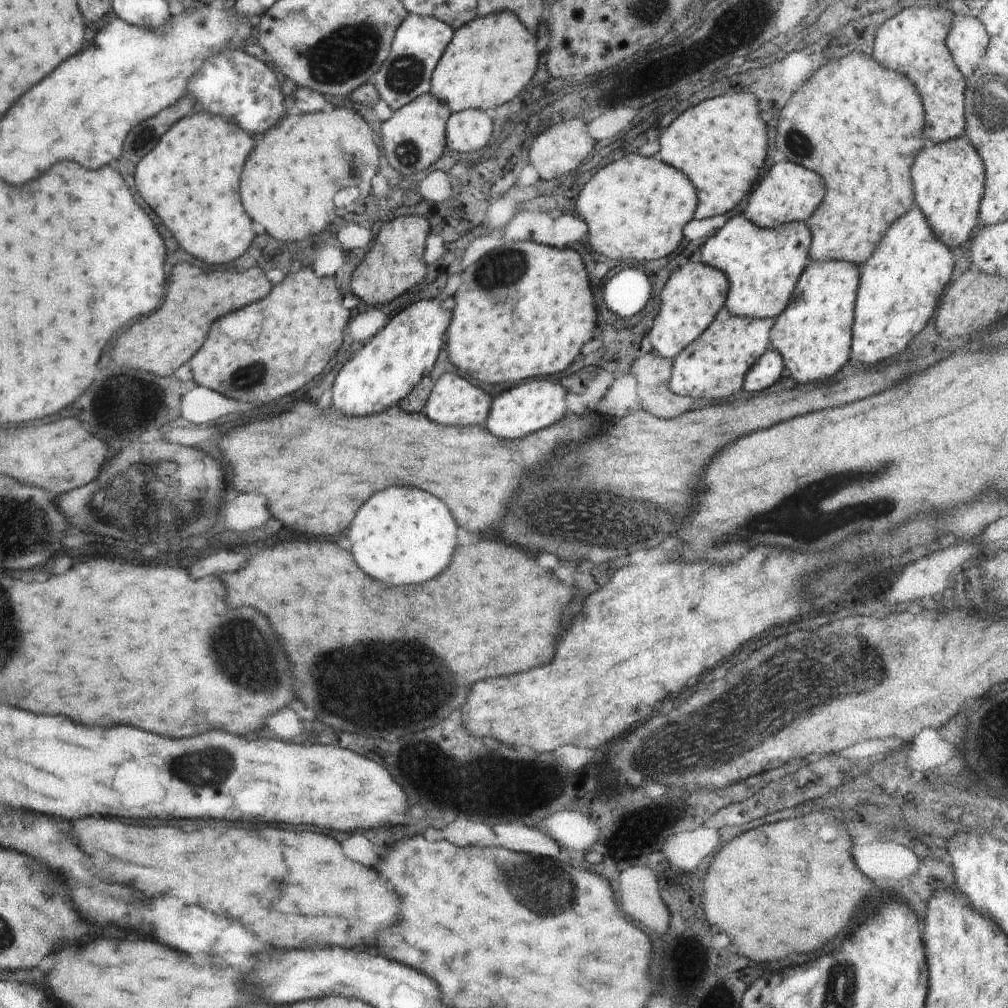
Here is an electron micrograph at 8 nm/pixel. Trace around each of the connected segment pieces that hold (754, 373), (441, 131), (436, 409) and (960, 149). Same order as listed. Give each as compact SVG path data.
M769 348L746 373L743 389L748 392L760 392L778 382L786 373L780 353Z
M426 93L409 102L406 106L393 111L392 116L381 124L382 142L386 160L402 176L410 177L414 173L436 164L444 156L446 148L446 121L451 110L434 96Z
M444 373L431 390L424 414L432 422L438 422L444 426L466 426L466 424L476 426L484 424L488 418L492 401L493 399L488 393L478 386L472 385L469 379L458 376L458 373Z
M966 137L950 139L944 143L935 144L932 148L925 148L918 154L918 160L912 166L912 184L915 205L926 217L934 234L951 250L958 252L964 244L971 241L974 226L978 224L980 201L983 197L985 183L985 166L976 149Z

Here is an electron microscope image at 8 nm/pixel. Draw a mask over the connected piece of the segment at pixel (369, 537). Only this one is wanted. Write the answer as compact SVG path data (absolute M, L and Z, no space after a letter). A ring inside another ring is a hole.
M386 488L370 496L358 510L348 532L350 550L358 566L372 578L388 584L422 584L438 576L458 546L458 524L448 506L416 488Z

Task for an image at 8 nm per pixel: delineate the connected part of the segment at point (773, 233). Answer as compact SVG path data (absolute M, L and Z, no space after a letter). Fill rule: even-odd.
M743 214L726 224L700 248L703 264L721 270L729 280L724 308L734 316L774 319L786 310L794 287L809 263L811 232L804 221L760 228Z

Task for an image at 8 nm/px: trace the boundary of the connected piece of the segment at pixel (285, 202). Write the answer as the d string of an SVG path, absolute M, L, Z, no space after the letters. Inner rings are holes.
M329 106L313 113L294 111L284 115L266 134L262 134L262 138L258 136L256 148L244 164L240 178L240 196L248 216L254 222L262 224L270 236L285 243L301 241L322 232L338 214L344 214L346 210L338 210L332 202L338 190L358 188L362 200L370 194L371 180L377 174L380 162L374 136L362 115L344 106Z

